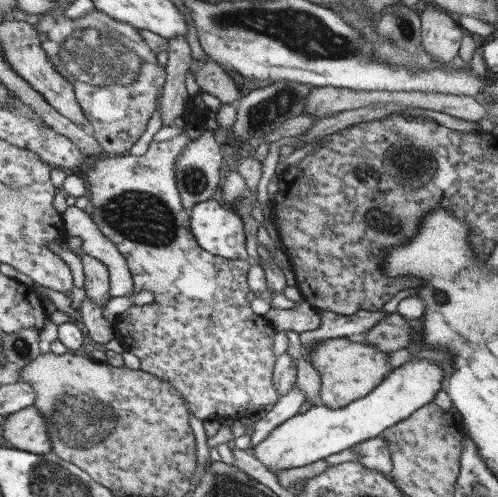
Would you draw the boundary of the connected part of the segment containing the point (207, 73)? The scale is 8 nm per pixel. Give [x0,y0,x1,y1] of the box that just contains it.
[188,59,241,106]

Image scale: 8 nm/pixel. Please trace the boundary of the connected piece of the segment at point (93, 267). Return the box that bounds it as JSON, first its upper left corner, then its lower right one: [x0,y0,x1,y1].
[79,252,109,309]

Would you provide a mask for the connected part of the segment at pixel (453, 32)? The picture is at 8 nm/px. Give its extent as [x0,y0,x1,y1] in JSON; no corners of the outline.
[418,5,465,64]

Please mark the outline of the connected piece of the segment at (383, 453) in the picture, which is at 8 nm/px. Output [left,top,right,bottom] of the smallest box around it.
[351,435,392,477]

